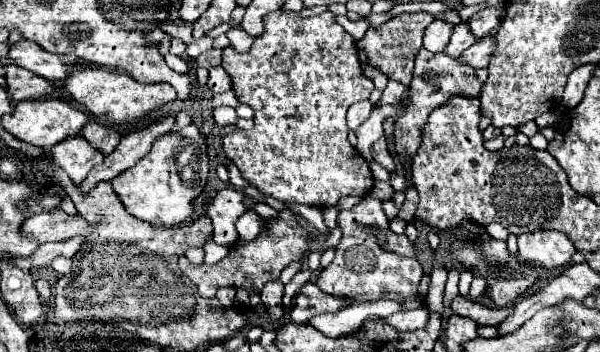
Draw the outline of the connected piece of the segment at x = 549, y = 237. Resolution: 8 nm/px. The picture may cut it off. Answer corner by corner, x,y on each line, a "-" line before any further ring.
539,230
519,236
519,256
543,268
561,268
571,262
575,254
573,242
557,230

